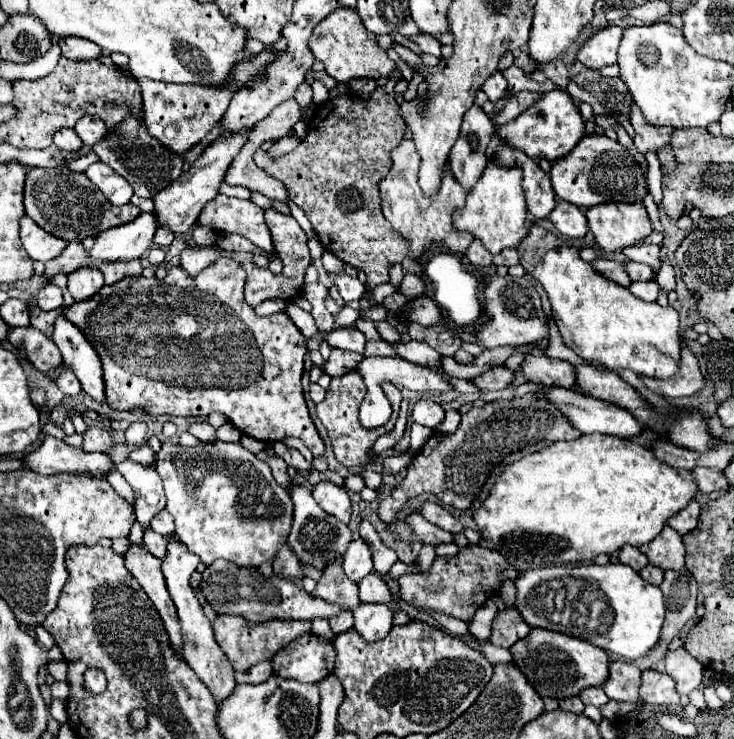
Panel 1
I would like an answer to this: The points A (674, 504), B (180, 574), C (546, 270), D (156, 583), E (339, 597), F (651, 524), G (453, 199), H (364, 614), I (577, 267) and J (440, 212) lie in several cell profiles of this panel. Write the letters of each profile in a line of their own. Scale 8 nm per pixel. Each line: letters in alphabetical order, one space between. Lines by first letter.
A F
B
C I
D
E
G J
H

